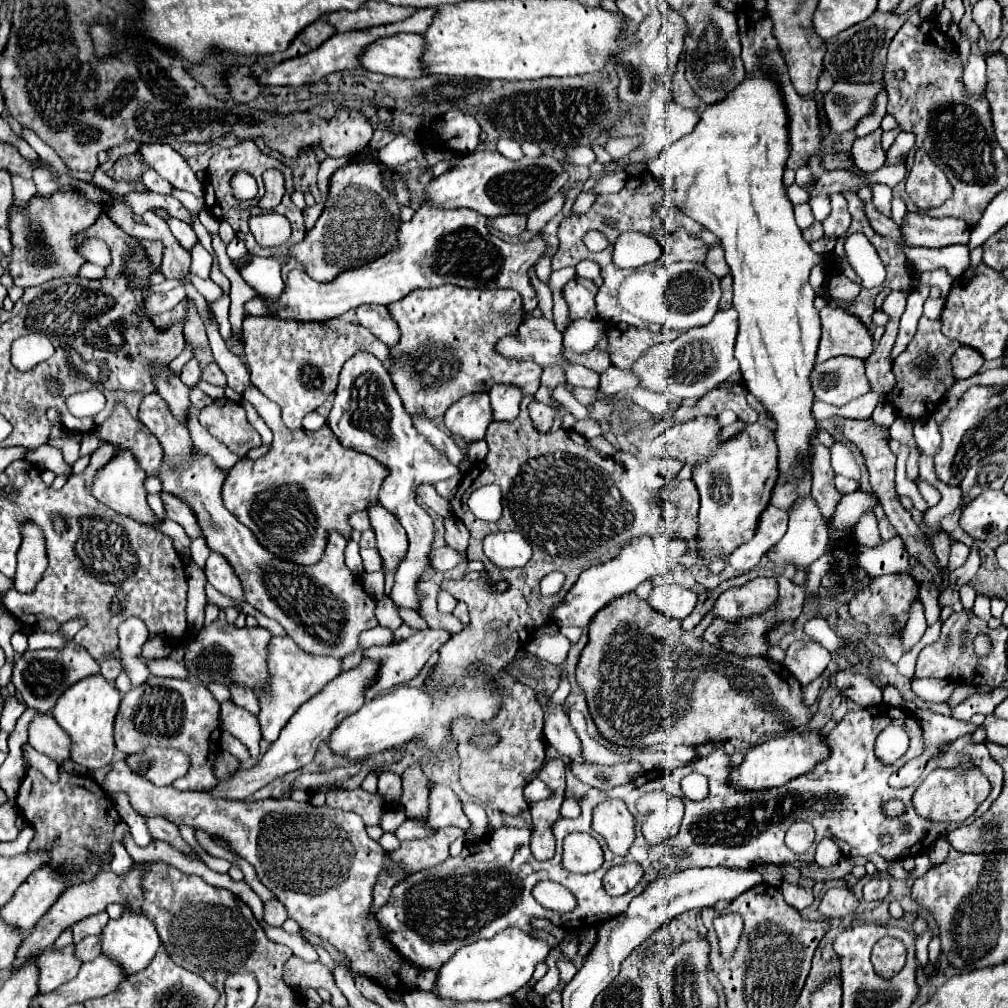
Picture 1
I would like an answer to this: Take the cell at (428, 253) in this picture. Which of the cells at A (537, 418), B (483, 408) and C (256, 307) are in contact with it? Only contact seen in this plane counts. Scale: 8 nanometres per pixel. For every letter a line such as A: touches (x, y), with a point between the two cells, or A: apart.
A: apart
B: apart
C: touches (265, 305)

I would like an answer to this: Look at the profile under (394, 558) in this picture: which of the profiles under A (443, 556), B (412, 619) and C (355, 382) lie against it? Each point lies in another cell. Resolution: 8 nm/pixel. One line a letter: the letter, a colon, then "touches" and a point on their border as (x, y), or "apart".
A: apart
B: apart
C: touches (401, 526)

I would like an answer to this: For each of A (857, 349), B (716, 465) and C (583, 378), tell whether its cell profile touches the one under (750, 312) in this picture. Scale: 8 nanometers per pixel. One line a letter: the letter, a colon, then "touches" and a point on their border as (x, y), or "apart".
A: touches (820, 336)
B: touches (777, 450)
C: apart

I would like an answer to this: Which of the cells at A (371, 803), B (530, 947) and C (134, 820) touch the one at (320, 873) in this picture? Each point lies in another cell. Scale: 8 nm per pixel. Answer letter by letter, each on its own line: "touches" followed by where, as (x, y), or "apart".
A: touches (348, 811)
B: touches (435, 980)
C: touches (130, 803)

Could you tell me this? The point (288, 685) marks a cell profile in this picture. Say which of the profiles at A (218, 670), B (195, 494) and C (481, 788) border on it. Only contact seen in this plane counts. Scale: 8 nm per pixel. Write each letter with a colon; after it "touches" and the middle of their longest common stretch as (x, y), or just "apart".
A: touches (265, 665)
B: touches (308, 652)
C: apart

